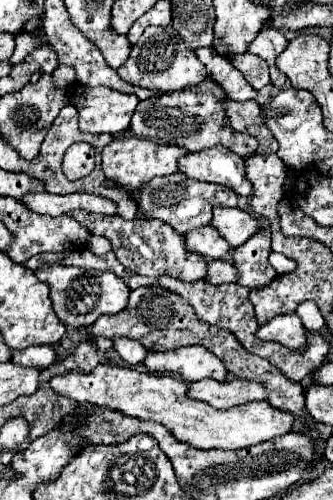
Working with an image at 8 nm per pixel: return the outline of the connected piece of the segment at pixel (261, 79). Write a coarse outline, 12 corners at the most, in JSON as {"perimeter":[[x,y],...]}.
{"perimeter":[[237,54],[229,60],[245,80],[261,90],[269,84],[263,58]]}

